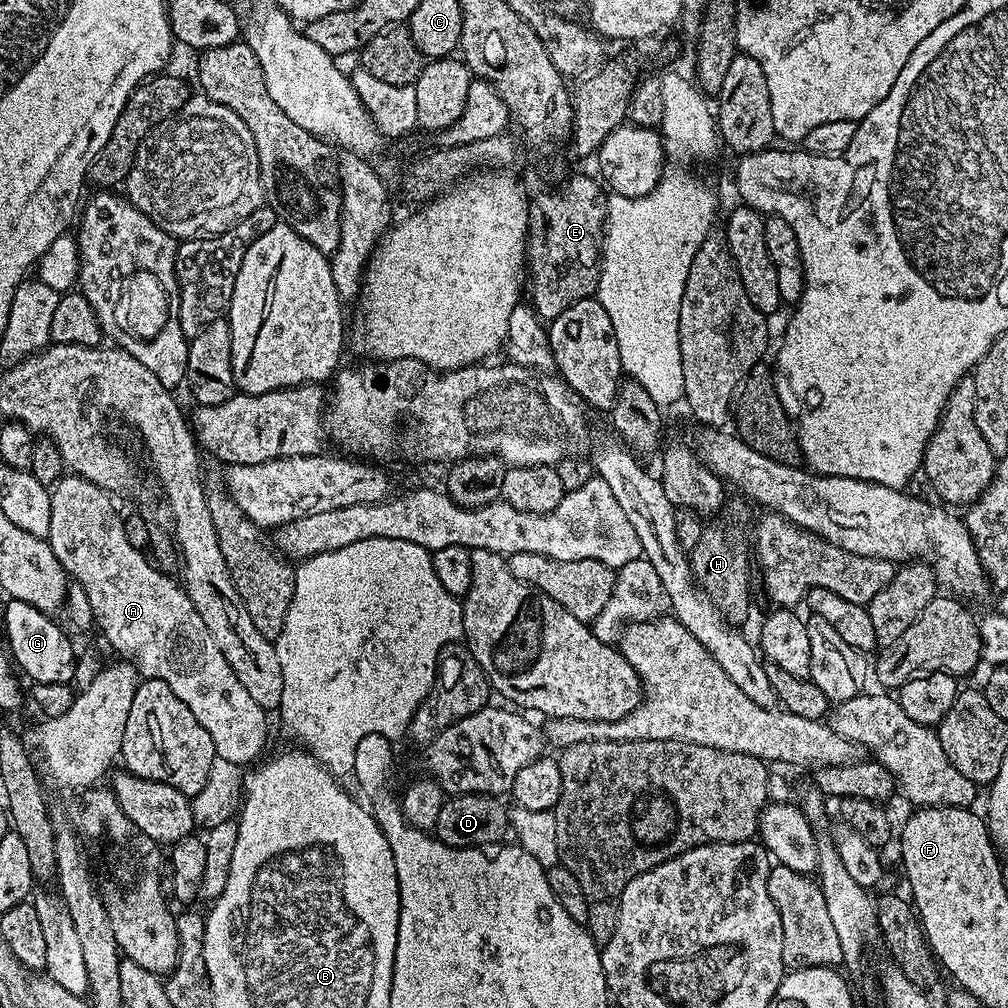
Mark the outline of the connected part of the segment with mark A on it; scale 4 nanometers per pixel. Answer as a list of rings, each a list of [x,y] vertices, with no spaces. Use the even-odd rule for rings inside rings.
[[[75,474],[65,475],[56,481],[51,494],[50,530],[46,537],[48,545],[68,571],[69,577],[85,592],[91,619],[95,626],[97,624],[104,631],[109,646],[121,652],[124,655],[121,657],[134,662],[141,677],[166,682],[170,690],[174,690],[174,694],[190,706],[190,714],[194,714],[202,730],[210,734],[210,742],[214,742],[219,759],[241,766],[259,761],[260,751],[268,740],[268,720],[264,717],[267,716],[266,710],[258,706],[258,702],[250,698],[246,686],[238,682],[238,674],[234,674],[230,662],[226,662],[222,650],[218,650],[218,642],[210,638],[210,630],[206,630],[202,614],[194,610],[194,602],[190,602],[183,587],[177,581],[175,584],[170,578],[172,576],[161,571],[147,556],[148,561],[141,549],[130,546],[121,513],[116,513],[112,505],[113,497],[97,484],[91,484]]]

